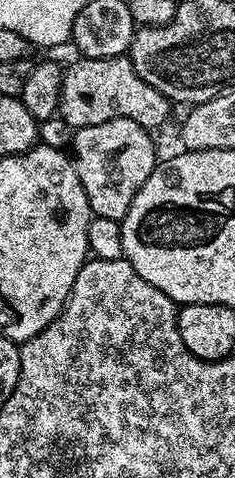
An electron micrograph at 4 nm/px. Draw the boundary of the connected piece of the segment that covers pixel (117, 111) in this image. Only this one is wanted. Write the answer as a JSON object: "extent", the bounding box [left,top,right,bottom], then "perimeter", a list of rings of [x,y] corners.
{"extent":[58,55,172,130],"perimeter":[[[129,55],[95,60],[78,58],[75,61],[71,68],[67,67],[62,73],[58,103],[58,116],[70,130],[100,126],[100,122],[112,122],[116,118],[135,120],[140,127],[155,130],[169,118],[172,101],[160,94],[156,86],[148,86],[148,82],[140,78]]]}

